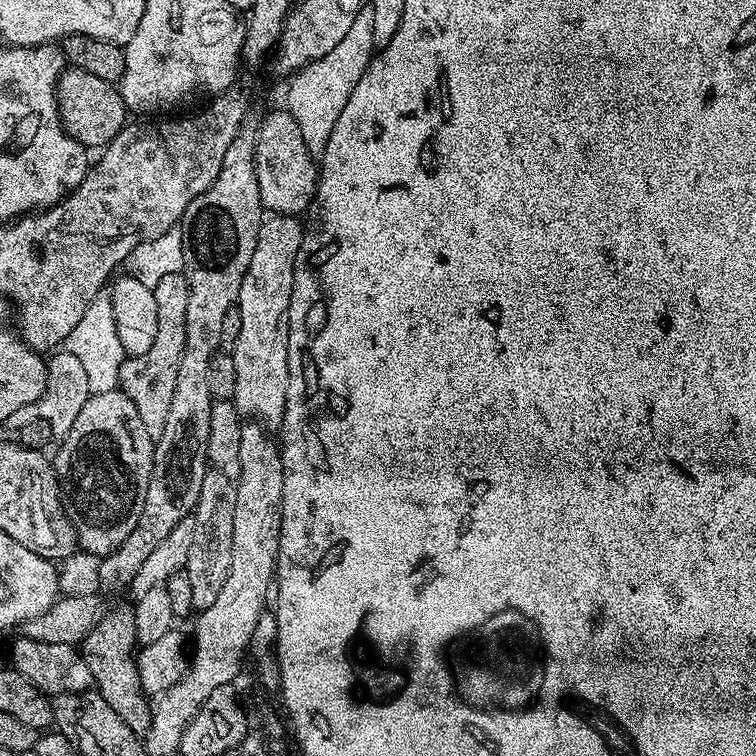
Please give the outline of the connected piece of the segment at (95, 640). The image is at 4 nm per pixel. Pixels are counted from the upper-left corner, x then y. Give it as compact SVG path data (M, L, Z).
M111 612L100 617L93 632L78 645L78 651L83 656L86 666L90 666L95 691L100 692L102 698L106 698L110 710L114 710L114 714L118 714L118 718L132 732L144 734L147 733L152 721L152 708L140 685L140 675L136 666L138 641L132 612Z

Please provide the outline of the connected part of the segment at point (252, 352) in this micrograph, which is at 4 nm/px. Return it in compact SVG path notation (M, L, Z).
M269 215L260 225L258 242L254 242L254 255L242 278L242 290L236 299L241 329L231 353L234 362L234 394L231 402L240 414L280 414L286 406L286 390L290 382L286 317L294 286L294 262L306 231L305 225L300 225L300 222L295 216Z

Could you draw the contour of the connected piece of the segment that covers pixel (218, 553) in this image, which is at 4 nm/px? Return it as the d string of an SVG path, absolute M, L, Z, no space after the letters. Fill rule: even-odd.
M205 471L202 490L198 490L196 510L191 518L194 536L191 539L190 554L186 571L190 578L190 598L193 609L203 610L218 598L226 574L230 574L230 550L234 546L234 502L236 485L218 471Z

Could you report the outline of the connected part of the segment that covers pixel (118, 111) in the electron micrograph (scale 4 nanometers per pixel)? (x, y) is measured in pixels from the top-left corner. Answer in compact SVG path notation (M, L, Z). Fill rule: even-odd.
M71 66L65 67L56 80L56 110L64 133L77 140L86 150L107 148L126 123L126 109L119 87L102 82L102 78L94 74L86 74L86 70Z

